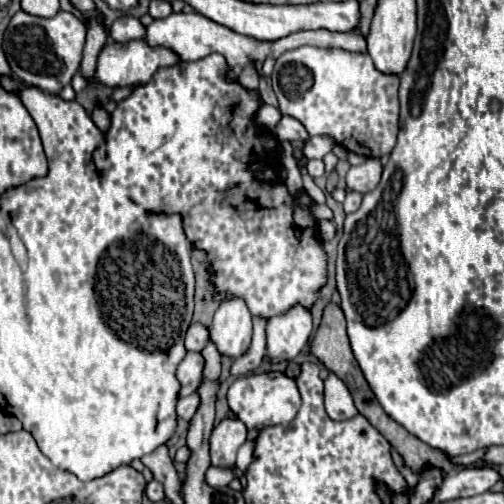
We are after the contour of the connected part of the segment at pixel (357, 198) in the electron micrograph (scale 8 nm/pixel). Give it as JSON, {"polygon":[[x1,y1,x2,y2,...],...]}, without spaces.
{"polygon":[[346,192,346,200,344,200,344,212,356,212,358,206,362,202,362,194,358,192]]}

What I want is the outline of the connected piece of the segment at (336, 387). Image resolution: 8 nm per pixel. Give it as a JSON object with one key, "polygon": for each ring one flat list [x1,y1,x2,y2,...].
{"polygon":[[336,374,324,380,324,406,332,420,348,420,358,414,346,384]]}

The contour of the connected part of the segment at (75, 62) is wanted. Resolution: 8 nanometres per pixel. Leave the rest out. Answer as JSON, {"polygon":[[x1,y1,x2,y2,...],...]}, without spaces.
{"polygon":[[20,10,12,16,4,32,2,50,16,78,44,92,58,94,64,86,70,84,72,76,80,68,84,36,86,36,86,26,82,24,80,18,76,18,70,12,60,10,52,18,40,18,40,16,32,16]]}

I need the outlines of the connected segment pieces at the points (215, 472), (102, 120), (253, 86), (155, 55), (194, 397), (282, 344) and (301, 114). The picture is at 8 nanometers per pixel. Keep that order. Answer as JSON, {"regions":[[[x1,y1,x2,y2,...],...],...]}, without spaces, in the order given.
{"regions":[[[210,466,206,472,206,482,210,486,228,486,236,478,234,470,222,468,222,466]],[[96,104,94,106,94,110,92,110,91,114,92,120,94,120,94,124,104,132,104,130,108,130,108,122,110,122,110,114,100,106,100,104]],[[250,64,250,66,246,66,246,68,242,70,242,76,240,76,239,82,244,88,256,92,259,87,259,81,260,77,256,74,256,66]],[[109,39,98,58,96,82,106,86,132,86,140,82,150,82,156,70,164,66,176,66,180,62,182,58,176,58,176,54,172,54,172,50,164,50,164,46,148,46,148,42,144,40,130,40,120,44]],[[190,394,186,398,180,398,178,404,176,404,178,418,190,420,194,416,194,412,196,412,196,406,198,406,198,394]],[[292,306,284,314,268,318,266,338,272,360,292,360,312,336,312,314,304,306]],[[300,46,296,50,284,52,276,60,270,78,272,78,272,90,278,98,280,112,302,122,310,136,330,136,336,144,344,146,348,152,362,154,366,158,384,158,392,152,398,134,400,76,376,70,372,58,366,52]]]}

